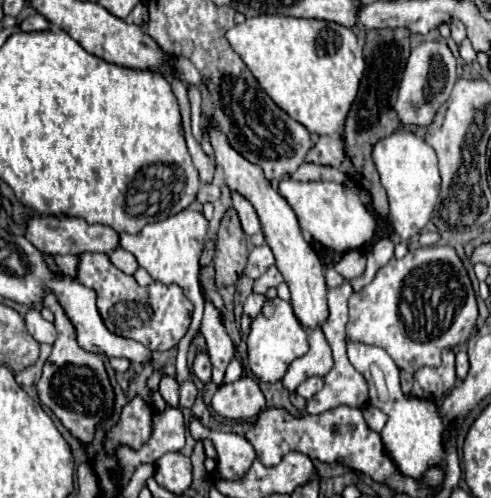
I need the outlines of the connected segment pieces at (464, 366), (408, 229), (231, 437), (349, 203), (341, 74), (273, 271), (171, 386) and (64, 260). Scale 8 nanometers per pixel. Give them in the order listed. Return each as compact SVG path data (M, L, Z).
M466 348L456 350L456 376L458 376L458 380L464 380L464 378L466 378L468 368L470 368L470 364L468 364L468 354L466 354Z
M392 132L390 136L376 142L374 148L376 168L380 172L382 186L390 200L390 222L394 232L406 242L418 234L432 218L438 194L440 194L440 174L436 152L426 140L412 132Z
M196 417L191 418L189 429L194 439L210 438L214 442L218 452L218 474L226 480L236 480L236 476L242 476L248 470L248 464L256 458L252 444L240 434L210 430Z
M284 178L280 182L280 194L292 206L298 216L302 232L308 232L316 242L332 248L336 252L358 250L366 244L376 228L376 220L366 210L366 206L358 198L358 190L350 190L344 184L336 182L296 182L292 178Z
M262 14L262 16L246 18L244 24L236 24L226 32L226 38L234 48L234 52L250 68L250 72L254 74L258 84L264 88L264 92L292 120L300 122L302 126L306 126L308 132L318 136L322 134L336 136L344 130L348 110L358 94L360 78L364 76L366 68L363 48L360 48L356 34L350 28L334 22L324 22L324 20L304 20L304 18Z
M272 266L272 268L268 268L268 270L254 282L254 292L264 294L270 286L278 286L280 282L282 282L282 274L278 272L276 266Z
M162 376L160 378L160 394L162 394L162 398L170 404L170 406L178 406L178 382L176 382L176 378L172 378L172 376Z
M54 256L54 260L56 260L56 264L58 264L58 268L62 270L62 274L66 274L66 276L76 276L76 256Z

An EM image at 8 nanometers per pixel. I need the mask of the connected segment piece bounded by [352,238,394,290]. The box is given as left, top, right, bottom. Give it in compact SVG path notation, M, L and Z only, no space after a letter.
M382 238L378 240L372 250L368 252L368 266L366 266L366 272L358 278L352 280L352 286L354 290L360 290L364 288L364 284L368 284L368 280L372 280L372 276L378 272L378 268L382 268L384 264L388 264L388 260L394 256L394 244L390 242L390 238Z

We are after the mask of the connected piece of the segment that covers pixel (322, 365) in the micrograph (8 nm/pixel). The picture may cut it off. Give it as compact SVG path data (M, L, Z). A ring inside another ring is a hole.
M312 328L310 334L310 350L306 356L294 360L290 366L288 366L288 372L286 376L282 378L284 386L294 392L298 388L300 382L304 382L308 376L326 376L328 370L334 366L334 360L332 360L332 350L330 350L330 344L326 342L324 338L324 332L322 328Z

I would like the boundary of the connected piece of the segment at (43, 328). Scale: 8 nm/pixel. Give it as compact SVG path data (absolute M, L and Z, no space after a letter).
M30 306L28 312L24 314L24 320L26 320L28 332L30 332L40 344L42 344L42 342L52 344L52 342L56 340L56 328L54 328L54 324L48 322L48 320L44 320L38 308Z

